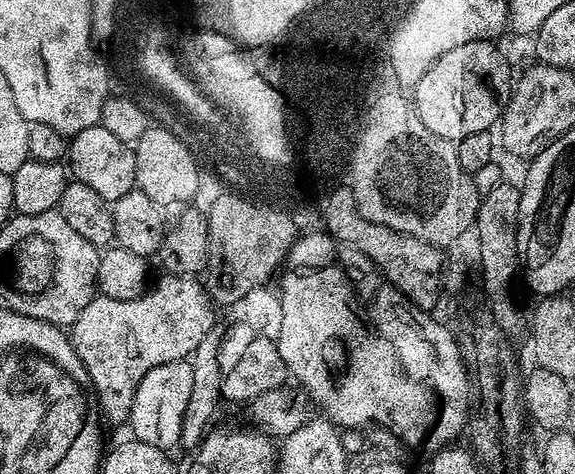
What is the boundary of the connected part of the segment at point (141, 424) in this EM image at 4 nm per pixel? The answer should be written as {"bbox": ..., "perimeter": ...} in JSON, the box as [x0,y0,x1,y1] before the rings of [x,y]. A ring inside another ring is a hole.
{"bbox":[128,360,193,450],"perimeter":[[[177,360],[164,366],[156,366],[156,370],[148,370],[148,374],[144,374],[136,390],[128,421],[128,428],[134,431],[131,432],[133,439],[167,450],[179,443],[180,430],[184,426],[184,410],[188,407],[188,398],[192,398],[193,369],[193,363]]]}

